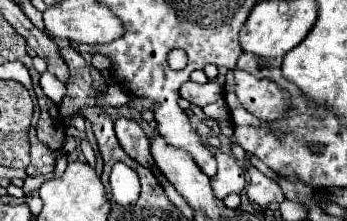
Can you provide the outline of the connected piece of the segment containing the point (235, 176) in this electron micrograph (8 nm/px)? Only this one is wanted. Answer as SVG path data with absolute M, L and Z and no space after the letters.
M221 151L215 153L215 159L217 159L217 165L219 165L217 175L211 177L211 187L215 191L215 197L225 199L231 193L239 195L245 189L243 169L239 167L239 163L233 157L229 157Z

